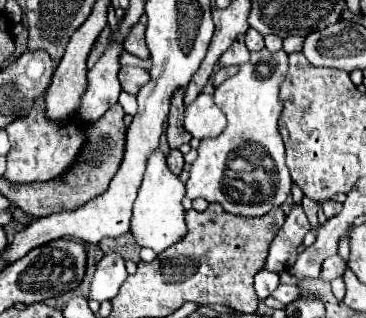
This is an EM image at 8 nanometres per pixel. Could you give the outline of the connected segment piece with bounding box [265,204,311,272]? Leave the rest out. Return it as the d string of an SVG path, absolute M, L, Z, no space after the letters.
M293 204L283 228L277 232L275 240L271 242L265 268L271 272L283 272L291 268L297 260L297 246L303 242L309 230L311 230L311 224L303 212L303 206Z

